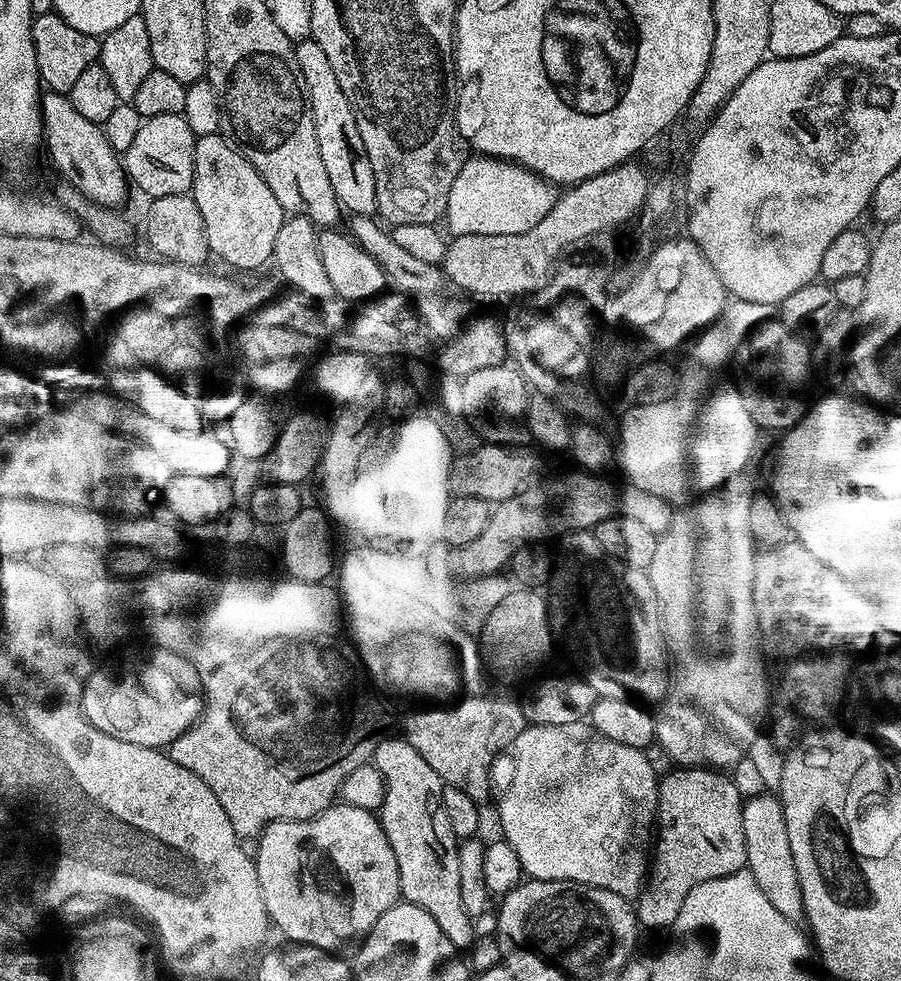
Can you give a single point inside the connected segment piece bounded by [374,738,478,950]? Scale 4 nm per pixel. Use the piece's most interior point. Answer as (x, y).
(412, 816)

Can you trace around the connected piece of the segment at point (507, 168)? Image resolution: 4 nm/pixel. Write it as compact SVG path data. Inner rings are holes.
M476 154L465 159L462 170L458 170L458 178L454 178L454 186L450 186L447 231L453 237L462 234L522 234L542 222L557 197L557 189L530 169L510 160Z

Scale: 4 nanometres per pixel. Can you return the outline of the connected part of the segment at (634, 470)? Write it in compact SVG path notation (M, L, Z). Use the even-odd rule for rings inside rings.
M731 299L718 319L695 337L696 345L688 356L688 365L682 370L679 369L672 395L662 402L638 404L627 409L629 412L620 424L618 464L624 467L624 472L628 475L627 483L631 487L646 490L646 494L654 494L667 504L680 506L705 492L719 488L731 476L738 474L742 466L746 466L748 459L757 451L758 429L754 418L750 418L746 405L742 403L740 391L726 375L726 369L731 365L732 357L736 355L740 343L748 333L760 323L769 321L773 314L773 305L749 302L746 299Z

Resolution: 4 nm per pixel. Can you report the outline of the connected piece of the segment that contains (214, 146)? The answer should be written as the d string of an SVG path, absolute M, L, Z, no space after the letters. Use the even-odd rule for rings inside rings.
M223 135L202 136L196 141L194 178L190 194L202 210L206 222L208 251L225 260L232 268L260 268L271 261L278 230L282 230L286 213L278 206L274 190L266 186L262 174Z

